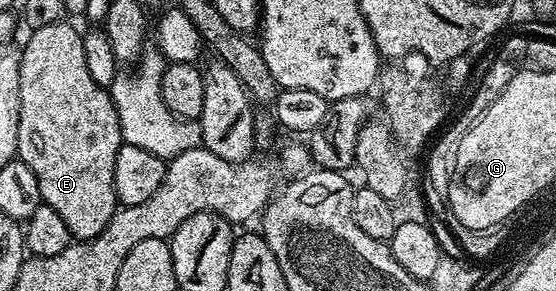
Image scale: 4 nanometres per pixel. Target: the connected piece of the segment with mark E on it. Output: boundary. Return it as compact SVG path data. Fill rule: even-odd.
M55 22L32 30L28 43L20 50L20 119L16 152L19 161L24 162L38 180L41 203L62 216L73 239L85 240L102 233L118 209L114 164L124 137L112 95L105 87L94 84L86 69L81 31L76 31L70 22Z

